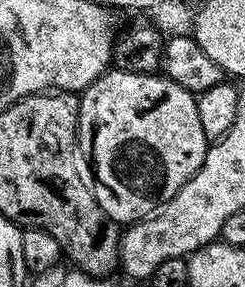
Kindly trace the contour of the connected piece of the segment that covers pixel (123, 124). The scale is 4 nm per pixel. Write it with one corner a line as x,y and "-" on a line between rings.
111,68
81,91
78,104
78,151
90,173
94,199
119,224
139,222
163,206
204,164
208,140
200,125
198,99
161,73
137,74

